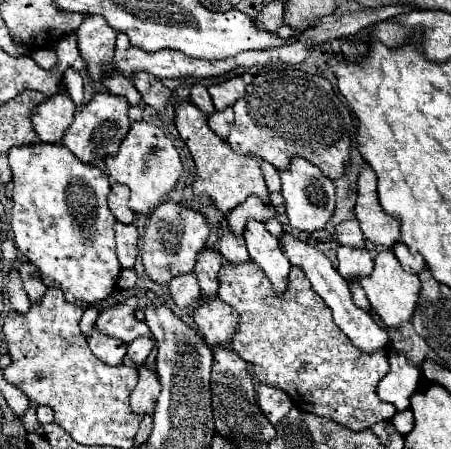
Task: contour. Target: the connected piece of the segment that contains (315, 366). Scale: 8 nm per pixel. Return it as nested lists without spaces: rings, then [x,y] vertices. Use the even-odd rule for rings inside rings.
[[[245,262],[243,266],[227,264],[225,268],[221,268],[219,284],[219,298],[225,304],[233,306],[241,316],[233,350],[245,362],[253,364],[253,372],[261,384],[275,386],[287,392],[293,404],[299,406],[299,410],[309,410],[355,432],[371,428],[375,422],[391,420],[395,416],[395,406],[379,400],[375,394],[379,378],[383,378],[383,374],[387,374],[389,370],[387,354],[363,354],[359,348],[351,346],[351,342],[347,342],[347,336],[339,330],[339,326],[335,326],[327,304],[311,290],[311,284],[307,282],[305,274],[297,270],[297,266],[291,268],[291,282],[287,286],[289,290],[285,290],[281,296],[271,290],[271,284],[267,282],[267,278],[263,278],[263,272],[253,262]]]

